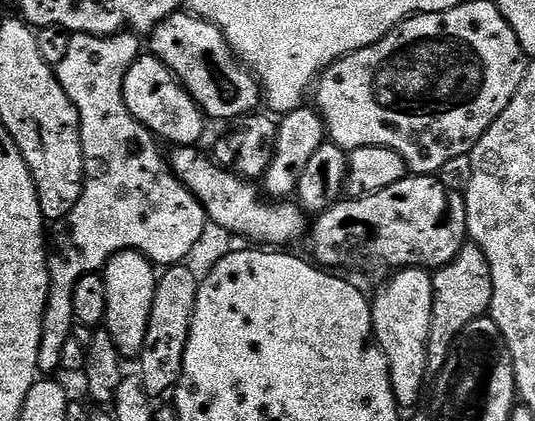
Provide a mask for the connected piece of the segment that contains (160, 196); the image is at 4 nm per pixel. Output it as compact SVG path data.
M130 30L115 36L72 35L69 54L65 54L65 59L57 69L61 86L79 115L83 147L83 193L81 198L77 198L77 206L73 206L66 221L56 227L59 229L55 232L55 240L53 236L49 244L47 269L51 271L51 281L39 347L39 371L43 374L60 371L61 349L73 332L73 290L81 278L102 273L110 260L121 252L140 252L156 266L182 265L186 261L183 259L198 246L203 231L209 228L207 211L172 174L164 153L163 156L159 153L160 145L156 137L145 125L139 124L125 106L125 74L129 74L129 66L133 66L133 62L141 55L139 40L140 37Z

